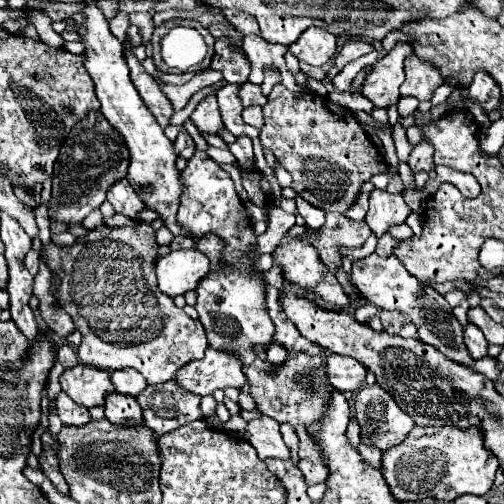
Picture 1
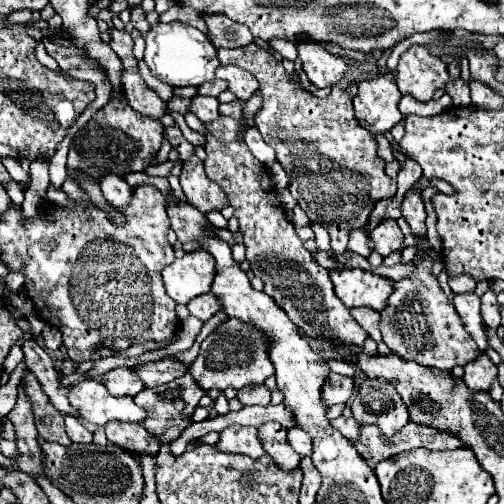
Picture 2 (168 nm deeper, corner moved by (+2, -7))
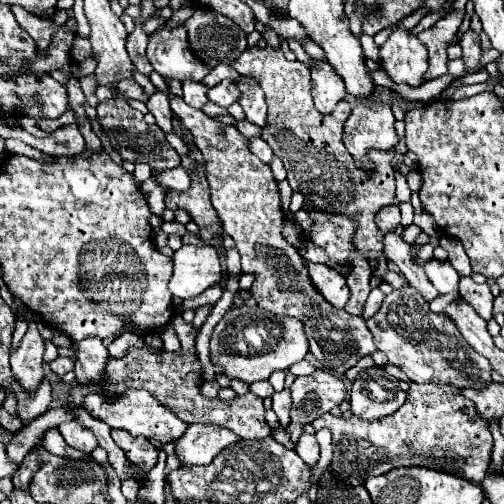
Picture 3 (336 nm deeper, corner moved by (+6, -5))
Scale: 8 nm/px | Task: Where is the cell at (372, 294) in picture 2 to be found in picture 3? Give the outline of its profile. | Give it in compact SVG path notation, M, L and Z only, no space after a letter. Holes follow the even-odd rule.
M304 260L304 264L308 266L312 286L316 286L316 290L320 290L324 300L336 308L344 308L344 304L350 298L350 290L346 286L344 278L326 264L314 264L310 260Z

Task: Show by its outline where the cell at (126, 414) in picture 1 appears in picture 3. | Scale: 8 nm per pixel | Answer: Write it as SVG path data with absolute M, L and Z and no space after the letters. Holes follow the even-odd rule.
M112 430L114 442L124 450L126 458L130 464L142 468L140 476L136 478L138 484L148 480L148 472L156 466L158 462L158 448L154 448L148 438L144 436L132 436L126 430Z

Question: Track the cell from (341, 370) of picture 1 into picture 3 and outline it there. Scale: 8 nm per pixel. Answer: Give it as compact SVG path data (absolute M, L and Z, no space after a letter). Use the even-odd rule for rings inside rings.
M316 370L312 376L296 378L290 386L292 410L290 426L284 430L290 434L292 444L298 442L304 424L312 424L316 418L346 400L346 386L330 370Z

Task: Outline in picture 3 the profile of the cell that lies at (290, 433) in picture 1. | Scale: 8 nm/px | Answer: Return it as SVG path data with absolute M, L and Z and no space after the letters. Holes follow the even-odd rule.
M302 434L298 440L298 446L296 446L296 452L304 460L304 464L312 468L320 458L320 446L318 446L314 434Z

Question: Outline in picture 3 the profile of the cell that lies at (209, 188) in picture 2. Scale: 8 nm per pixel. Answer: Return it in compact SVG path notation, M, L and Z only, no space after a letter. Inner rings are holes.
M180 166L176 170L166 170L166 172L158 172L158 174L152 174L156 178L156 182L162 186L162 188L170 188L170 190L188 190L190 186L190 176L188 172Z

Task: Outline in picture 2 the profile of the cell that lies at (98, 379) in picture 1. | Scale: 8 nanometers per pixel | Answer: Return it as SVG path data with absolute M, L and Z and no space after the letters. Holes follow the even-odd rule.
M92 378L70 386L68 400L78 410L80 418L92 424L106 424L108 420L140 424L146 418L146 410L138 408L132 396L116 398L104 388L102 382L96 382Z

